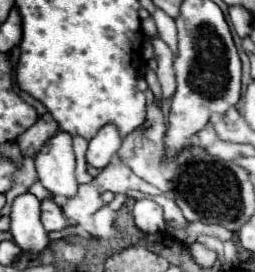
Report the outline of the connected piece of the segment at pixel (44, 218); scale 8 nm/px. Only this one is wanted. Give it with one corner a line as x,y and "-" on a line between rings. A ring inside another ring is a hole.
53,200
41,202
41,222
47,232
57,232
67,226
67,218
63,216
61,208

